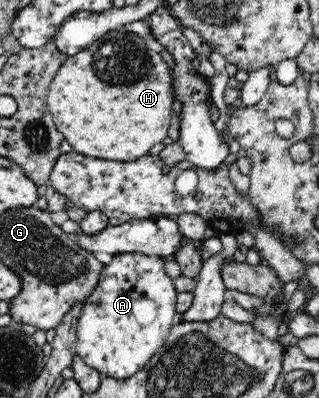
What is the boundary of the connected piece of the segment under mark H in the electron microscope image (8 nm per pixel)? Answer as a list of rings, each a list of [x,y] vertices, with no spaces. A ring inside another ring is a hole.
[[[116,30],[109,31],[86,50],[67,56],[51,82],[47,107],[57,131],[69,141],[76,153],[129,162],[146,155],[150,147],[167,137],[168,126],[172,121],[172,105],[175,103],[172,79],[172,69],[162,60],[160,53],[148,49],[143,38],[117,33]]]

